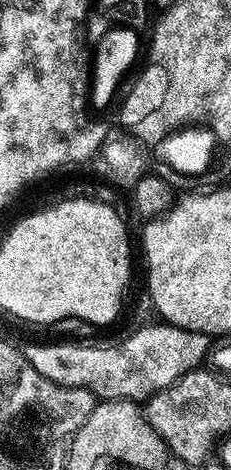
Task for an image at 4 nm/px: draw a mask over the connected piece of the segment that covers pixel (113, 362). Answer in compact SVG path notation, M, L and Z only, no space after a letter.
M165 323L143 324L143 329L127 335L123 341L115 345L77 345L74 341L58 341L55 345L30 345L24 349L24 356L44 379L52 379L52 383L60 383L64 387L80 387L94 393L95 398L104 401L145 402L147 397L164 391L164 387L174 385L188 371L199 368L207 360L212 349L209 336L200 331L188 331L175 325Z

